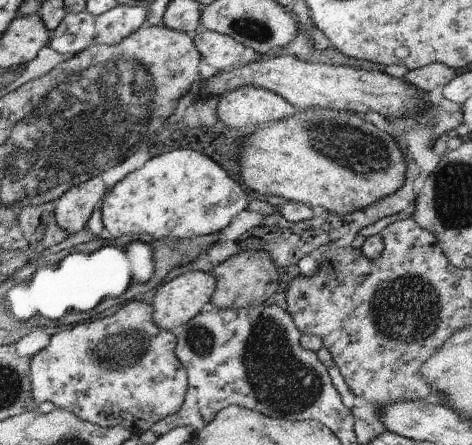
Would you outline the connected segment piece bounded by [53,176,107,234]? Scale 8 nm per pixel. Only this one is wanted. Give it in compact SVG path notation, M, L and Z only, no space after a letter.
M101 176L87 180L85 184L69 188L59 200L55 200L55 220L67 232L75 234L83 230L83 224L91 218L95 206L107 196Z

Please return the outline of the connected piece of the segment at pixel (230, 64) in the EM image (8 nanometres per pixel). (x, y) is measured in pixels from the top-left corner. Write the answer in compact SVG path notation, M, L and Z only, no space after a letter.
M209 30L199 32L193 38L193 46L203 56L203 60L219 72L229 72L239 66L241 52L245 50L245 46L235 42L231 36Z

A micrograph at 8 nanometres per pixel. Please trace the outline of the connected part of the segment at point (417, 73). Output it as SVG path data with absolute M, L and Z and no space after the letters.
M429 64L429 66L417 68L417 70L409 70L401 80L407 82L409 86L413 86L415 90L429 92L435 86L445 88L453 78L455 78L453 68L449 68L445 64Z

